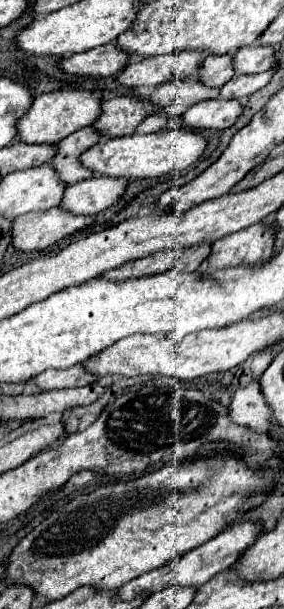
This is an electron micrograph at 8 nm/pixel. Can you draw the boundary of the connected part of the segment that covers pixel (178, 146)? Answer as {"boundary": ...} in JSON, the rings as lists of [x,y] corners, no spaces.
{"boundary":[[[164,129],[158,133],[148,135],[128,135],[128,137],[114,137],[102,139],[98,145],[90,147],[82,153],[80,161],[88,169],[92,169],[94,177],[110,175],[110,177],[124,177],[124,179],[148,179],[160,177],[170,171],[182,171],[196,163],[206,151],[206,139],[192,129]]]}

